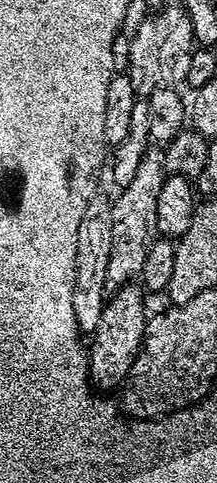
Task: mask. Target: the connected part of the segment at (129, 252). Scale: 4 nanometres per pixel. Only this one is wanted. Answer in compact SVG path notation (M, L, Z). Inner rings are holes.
M149 147L141 155L141 164L137 166L133 179L129 179L129 183L118 190L119 198L111 201L108 286L128 284L142 274L145 255L149 255L149 247L153 247L153 243L160 236L157 227L157 198L168 175L163 149Z

